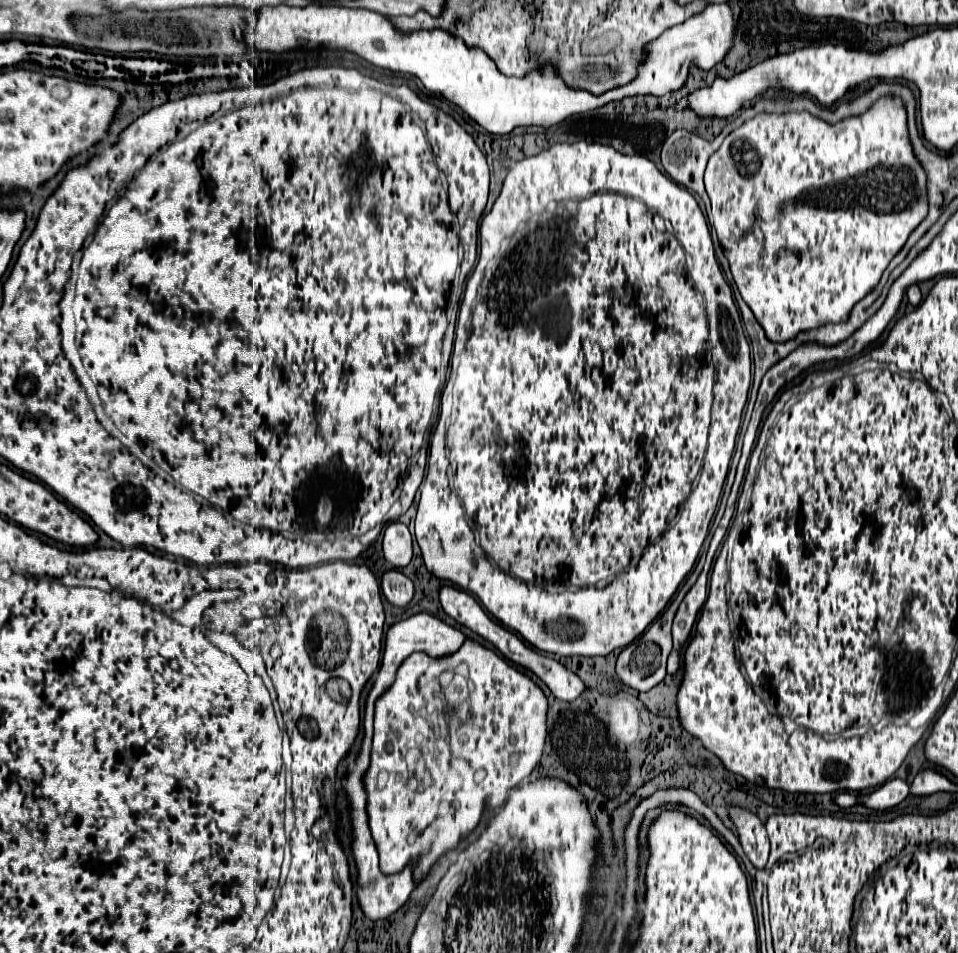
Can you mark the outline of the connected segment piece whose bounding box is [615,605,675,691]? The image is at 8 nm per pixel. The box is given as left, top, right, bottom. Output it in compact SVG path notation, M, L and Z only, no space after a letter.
M669 605L649 627L647 631L637 637L633 643L629 643L617 657L615 663L615 675L621 679L623 685L633 687L635 691L649 691L665 677L665 663L667 655L671 651L671 621L675 615L675 605Z

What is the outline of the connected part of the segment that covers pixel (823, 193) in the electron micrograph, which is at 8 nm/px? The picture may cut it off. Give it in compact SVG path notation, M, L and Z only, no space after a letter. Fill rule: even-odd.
M879 99L867 113L845 119L837 125L829 125L809 113L793 113L793 115L757 115L755 119L745 121L739 129L731 131L723 145L709 157L707 169L705 169L705 189L711 199L713 209L713 229L717 231L719 243L725 249L725 257L729 261L735 285L743 297L743 301L749 305L749 309L755 313L757 321L765 329L765 335L769 335L771 341L787 341L789 337L795 337L799 331L807 331L813 327L819 327L823 323L839 323L845 321L851 307L863 299L877 283L893 255L905 245L909 233L925 219L927 215L927 195L925 195L925 171L921 171L921 165L917 163L909 139L907 139L907 115L905 107L899 99Z

